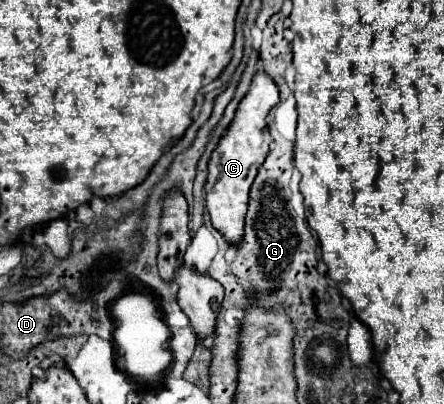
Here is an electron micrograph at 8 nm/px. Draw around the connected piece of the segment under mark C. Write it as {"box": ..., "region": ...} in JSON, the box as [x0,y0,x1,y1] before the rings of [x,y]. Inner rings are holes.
{"box":[205,70,279,242],"region":[[[259,70],[247,94],[237,106],[235,118],[231,120],[227,132],[219,140],[217,148],[211,154],[209,160],[209,178],[205,184],[207,190],[207,210],[211,214],[213,226],[231,242],[239,242],[243,236],[243,224],[245,224],[245,212],[247,212],[247,200],[249,200],[249,188],[257,176],[257,170],[261,162],[265,162],[267,152],[269,152],[269,142],[271,136],[263,136],[267,122],[265,116],[267,112],[279,102],[279,88],[273,82],[273,78],[265,72]]]}

